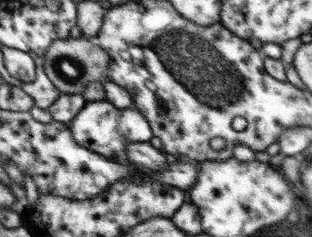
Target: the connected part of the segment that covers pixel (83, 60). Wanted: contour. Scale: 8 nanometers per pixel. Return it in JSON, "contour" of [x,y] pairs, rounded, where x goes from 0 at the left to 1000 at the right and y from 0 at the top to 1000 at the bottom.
{"contour":[[[308,160],[183,165],[163,181],[141,236],[141,300],[163,346],[215,397],[263,397],[282,350],[333,342],[353,266],[349,232],[324,203]]]}

